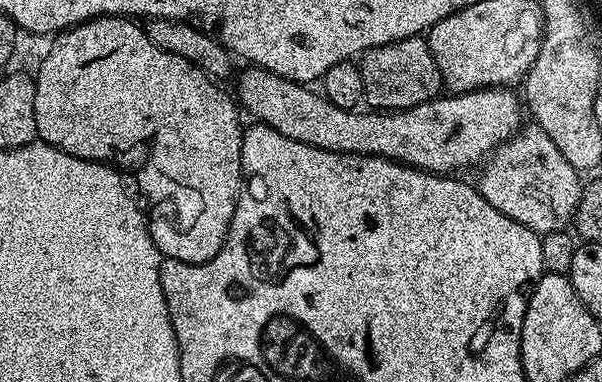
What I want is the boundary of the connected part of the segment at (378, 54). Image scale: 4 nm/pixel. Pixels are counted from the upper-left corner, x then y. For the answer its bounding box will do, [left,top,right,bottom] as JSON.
[357,36,444,112]

